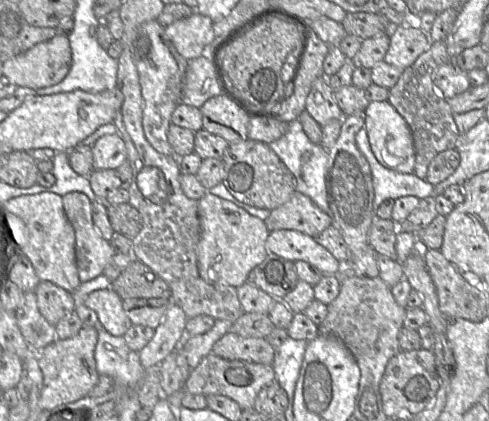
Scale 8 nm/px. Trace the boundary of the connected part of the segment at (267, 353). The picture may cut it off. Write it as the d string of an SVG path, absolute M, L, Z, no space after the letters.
M229 332L213 345L211 353L227 360L271 365L275 348L265 338L244 338Z

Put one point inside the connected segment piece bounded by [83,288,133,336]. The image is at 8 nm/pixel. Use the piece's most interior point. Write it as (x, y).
(108, 306)

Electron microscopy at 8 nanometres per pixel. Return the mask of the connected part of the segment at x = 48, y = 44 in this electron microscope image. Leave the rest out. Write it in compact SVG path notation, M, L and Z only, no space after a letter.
M57 34L2 63L2 72L18 87L34 90L60 83L70 71L72 51L68 37Z

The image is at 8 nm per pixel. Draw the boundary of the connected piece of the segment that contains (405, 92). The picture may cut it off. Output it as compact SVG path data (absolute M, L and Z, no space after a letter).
M444 41L432 42L431 47L422 53L415 62L402 71L397 83L389 89L388 102L397 110L408 124L414 142L415 167L414 174L420 179L426 179L428 166L433 158L446 150L454 149L461 133L454 121L449 102L434 87L433 73L442 65L452 62Z

